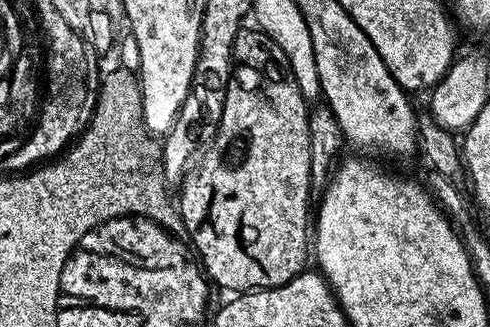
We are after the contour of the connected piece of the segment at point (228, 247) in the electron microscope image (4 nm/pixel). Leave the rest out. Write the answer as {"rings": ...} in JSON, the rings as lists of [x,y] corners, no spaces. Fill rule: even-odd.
{"rings":[[[242,28],[237,33],[233,45],[236,65],[229,75],[222,120],[212,135],[213,143],[201,167],[185,178],[179,190],[179,218],[191,239],[192,249],[206,275],[223,289],[233,290],[229,292],[279,288],[302,274],[305,261],[311,258],[310,111],[286,53],[271,35],[260,28],[252,29]]]}

